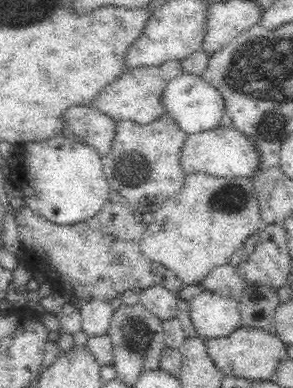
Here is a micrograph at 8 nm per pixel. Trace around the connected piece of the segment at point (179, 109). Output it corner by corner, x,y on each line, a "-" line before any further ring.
182,72
168,82
164,90
165,111
174,115
178,123
189,133
198,133
224,125
226,98
202,73

